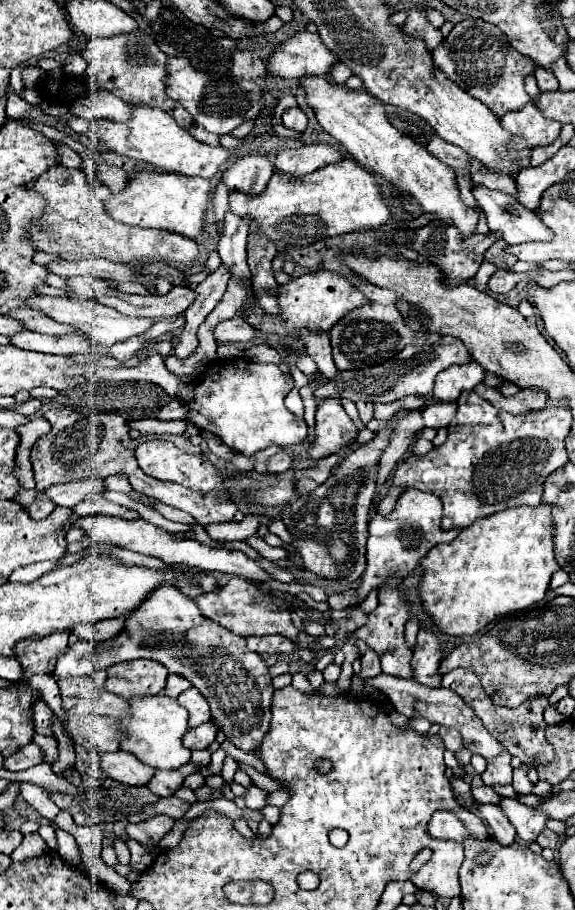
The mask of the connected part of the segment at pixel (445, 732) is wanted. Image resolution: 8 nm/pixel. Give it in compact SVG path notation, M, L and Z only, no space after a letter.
M441 727L439 735L446 749L456 753L463 748L462 737L455 728Z

